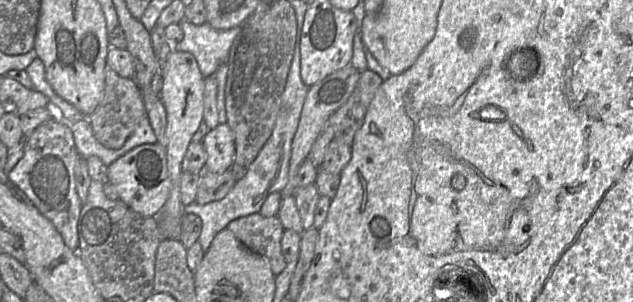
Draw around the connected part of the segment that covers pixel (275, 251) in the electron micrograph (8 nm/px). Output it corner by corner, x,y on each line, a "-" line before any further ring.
260,212
252,213
232,220
226,228
251,251
264,256
269,261
275,276
285,268
287,262
281,250
281,237
284,228
277,215
266,217

